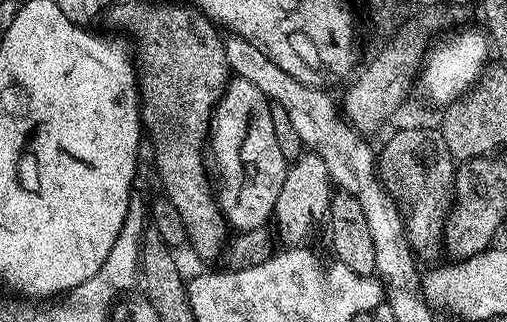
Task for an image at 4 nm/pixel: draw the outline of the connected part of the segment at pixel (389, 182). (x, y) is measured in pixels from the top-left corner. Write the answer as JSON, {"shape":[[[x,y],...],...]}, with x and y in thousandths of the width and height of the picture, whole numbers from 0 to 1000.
{"shape":[[[832,398],[797,404],[775,413],[755,466],[744,488],[744,537],[765,599],[795,646],[799,674],[799,714],[805,724],[805,755],[830,817],[852,814],[872,789],[876,761],[876,683],[888,649],[899,587],[901,494],[892,488],[888,460],[880,460],[880,435],[870,422],[866,401]]]}

